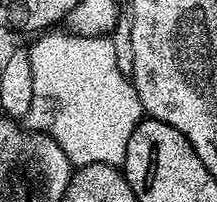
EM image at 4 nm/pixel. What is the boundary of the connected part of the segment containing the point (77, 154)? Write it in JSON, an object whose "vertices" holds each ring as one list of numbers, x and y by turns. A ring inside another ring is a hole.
{"vertices":[[61,29,50,30,34,38,37,40,29,47,34,100,31,101,30,111,23,118,24,126,30,132,41,132,57,141,74,168,87,165,121,167,125,162,127,141,131,141,131,133,135,133,143,118,137,90,130,77,124,76,116,68,114,46,109,37,79,36,57,30]]}

